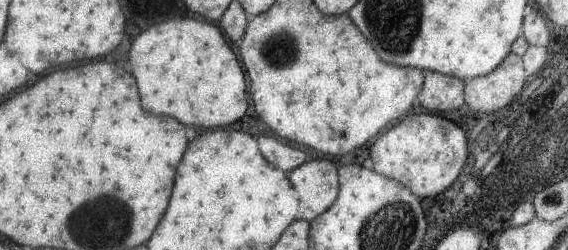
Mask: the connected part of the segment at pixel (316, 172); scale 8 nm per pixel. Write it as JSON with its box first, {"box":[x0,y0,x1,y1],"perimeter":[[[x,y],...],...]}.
{"box":[294,160,338,222],"perimeter":[[[311,160],[294,168],[295,184],[299,184],[299,200],[303,200],[303,220],[311,222],[333,206],[338,198],[337,166],[329,160]]]}

